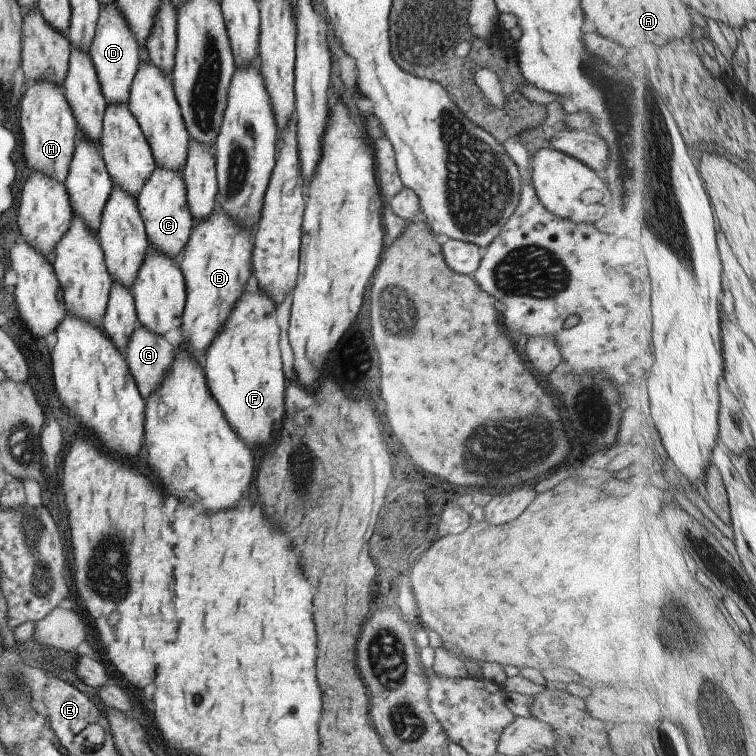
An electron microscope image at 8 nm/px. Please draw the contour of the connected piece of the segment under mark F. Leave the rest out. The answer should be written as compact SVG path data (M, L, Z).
M250 281L204 354L208 384L218 404L222 404L228 422L248 446L268 444L272 434L276 434L282 426L286 384L280 354L280 332L278 306L268 294L255 290L255 282Z

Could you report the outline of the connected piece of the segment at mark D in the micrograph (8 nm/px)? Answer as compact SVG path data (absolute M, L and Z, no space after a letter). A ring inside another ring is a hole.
M116 1L108 6L102 6L96 25L96 36L92 40L89 53L92 64L96 68L96 74L98 74L98 82L100 82L106 106L110 106L110 104L126 104L128 106L132 82L139 69L140 52L142 52L142 48L136 42L136 36L130 30L128 22L124 20Z

